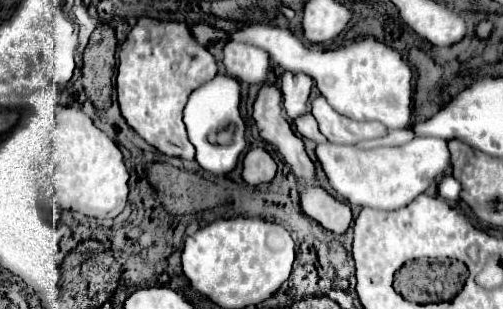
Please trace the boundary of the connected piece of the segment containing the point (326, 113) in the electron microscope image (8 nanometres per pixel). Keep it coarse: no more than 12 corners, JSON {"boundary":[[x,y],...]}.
{"boundary":[[321,95],[311,113],[333,143],[387,135],[383,123],[343,117]]}

